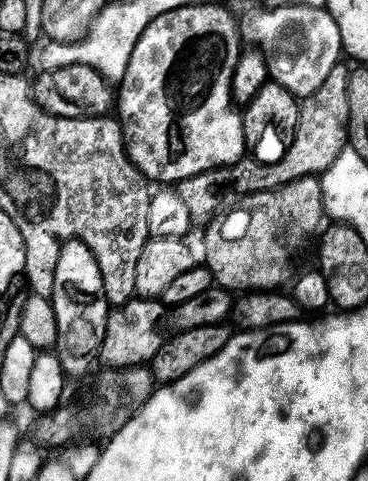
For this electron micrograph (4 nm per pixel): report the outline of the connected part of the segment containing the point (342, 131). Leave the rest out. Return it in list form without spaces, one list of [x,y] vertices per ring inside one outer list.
[[[340,63],[333,67],[328,79],[321,84],[321,89],[302,102],[304,111],[300,113],[299,126],[290,146],[287,147],[283,161],[275,164],[264,164],[267,173],[259,177],[259,185],[265,185],[269,191],[280,189],[294,181],[306,177],[319,177],[337,163],[349,145],[349,130],[351,128],[351,112],[349,111],[349,79],[351,73],[346,64]]]

